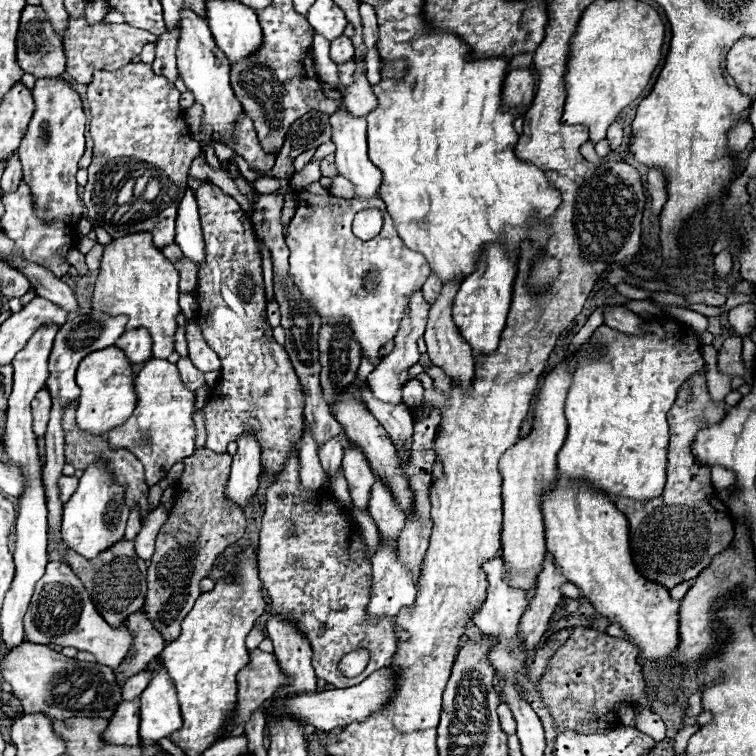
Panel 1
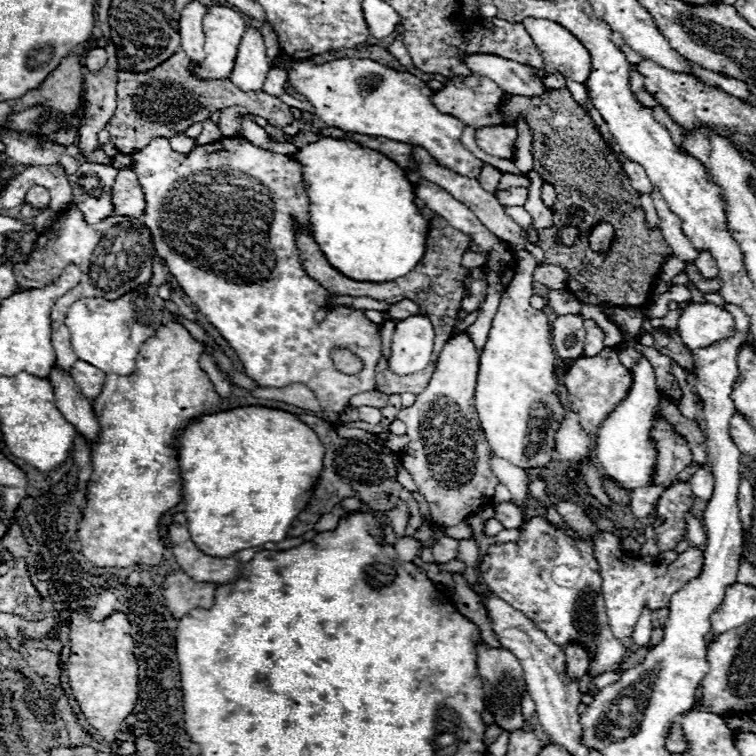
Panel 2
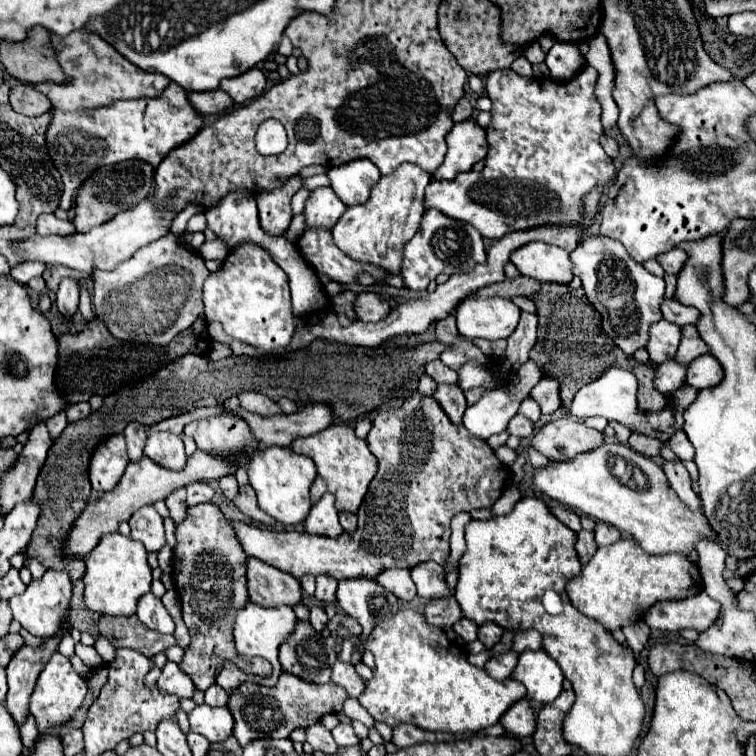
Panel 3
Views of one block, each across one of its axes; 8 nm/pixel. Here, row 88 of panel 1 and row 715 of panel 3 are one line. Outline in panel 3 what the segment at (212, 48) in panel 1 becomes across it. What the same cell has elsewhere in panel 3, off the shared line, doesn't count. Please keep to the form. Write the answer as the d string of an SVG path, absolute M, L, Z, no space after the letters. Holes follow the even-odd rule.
M196 706L190 714L190 730L196 734L202 734L208 742L224 742L228 736L232 736L234 730L234 718L228 708L212 708L212 706Z

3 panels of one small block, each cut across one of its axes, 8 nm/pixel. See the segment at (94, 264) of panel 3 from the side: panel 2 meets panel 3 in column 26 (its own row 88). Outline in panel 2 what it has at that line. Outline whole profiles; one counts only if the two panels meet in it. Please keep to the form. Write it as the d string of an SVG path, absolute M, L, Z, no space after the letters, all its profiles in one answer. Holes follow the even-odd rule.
M248 28L236 54L234 70L230 72L228 78L240 90L256 92L262 88L268 70L270 70L270 64L266 62L266 46L264 46L262 34L254 28Z

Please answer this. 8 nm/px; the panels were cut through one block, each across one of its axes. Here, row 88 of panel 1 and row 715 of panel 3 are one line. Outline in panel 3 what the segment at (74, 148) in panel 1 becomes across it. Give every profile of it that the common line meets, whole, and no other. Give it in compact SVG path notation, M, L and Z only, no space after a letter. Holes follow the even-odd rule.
M54 652L52 658L50 658L50 662L40 672L36 688L34 688L34 694L30 698L30 712L36 718L38 732L46 734L46 730L68 722L76 714L76 710L82 706L86 690L88 690L86 682L76 674L76 670L68 662L68 658L62 656L60 652Z

